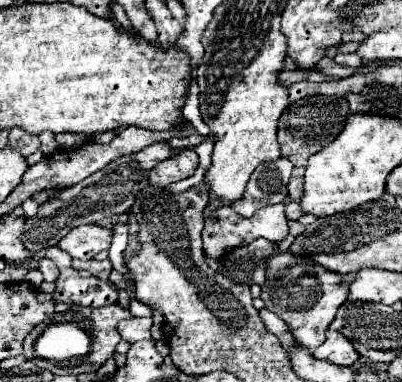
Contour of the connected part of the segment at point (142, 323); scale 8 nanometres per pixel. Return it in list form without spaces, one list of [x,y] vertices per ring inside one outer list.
[[[130,318],[130,320],[118,322],[116,330],[124,340],[138,342],[138,340],[150,338],[150,326],[152,326],[152,318]]]

